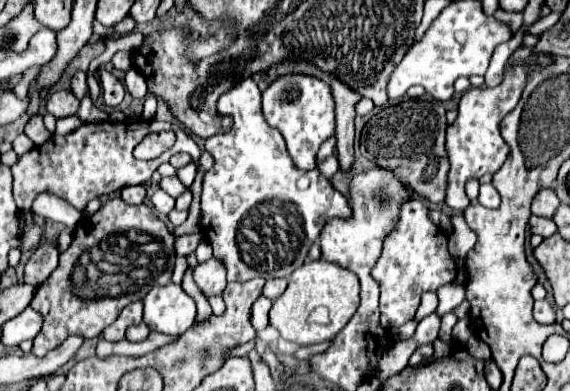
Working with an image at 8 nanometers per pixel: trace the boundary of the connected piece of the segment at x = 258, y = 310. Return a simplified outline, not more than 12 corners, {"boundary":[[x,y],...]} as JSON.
{"boundary":[[260,296],[252,306],[252,326],[256,332],[268,326],[272,300]]}

